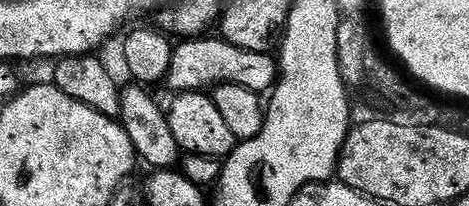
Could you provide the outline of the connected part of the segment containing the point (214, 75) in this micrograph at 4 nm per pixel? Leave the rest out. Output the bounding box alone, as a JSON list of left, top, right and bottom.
[165,36,277,92]

